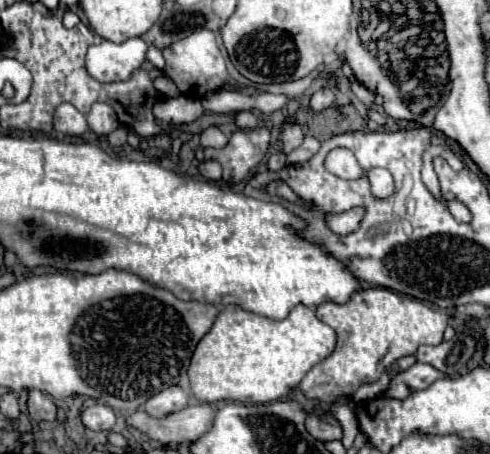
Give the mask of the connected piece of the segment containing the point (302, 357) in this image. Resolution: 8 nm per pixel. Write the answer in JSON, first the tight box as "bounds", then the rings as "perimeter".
{"bounds":[187,304,335,404],"perimeter":[[[229,304],[219,312],[213,328],[195,348],[187,370],[191,392],[199,402],[209,404],[221,400],[239,400],[243,404],[283,400],[333,350],[335,330],[317,320],[315,312],[303,304],[297,304],[285,320],[271,320]]]}

